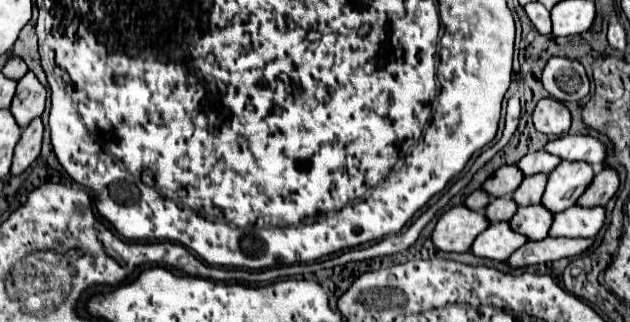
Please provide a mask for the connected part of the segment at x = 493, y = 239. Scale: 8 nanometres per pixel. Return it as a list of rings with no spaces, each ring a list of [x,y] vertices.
[[[491,222],[491,226],[477,236],[471,246],[471,252],[475,256],[503,262],[525,242],[527,238],[523,234],[517,234],[517,230],[509,226],[509,222]]]

